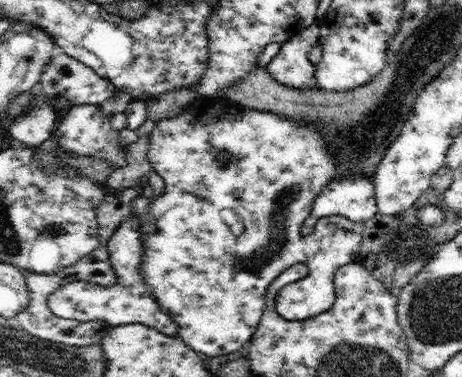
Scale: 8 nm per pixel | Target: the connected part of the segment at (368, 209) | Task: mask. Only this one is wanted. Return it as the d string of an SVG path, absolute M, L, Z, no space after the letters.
M333 177L315 198L310 216L301 234L313 233L316 223L324 217L341 216L352 222L369 221L378 212L375 188L371 178Z

